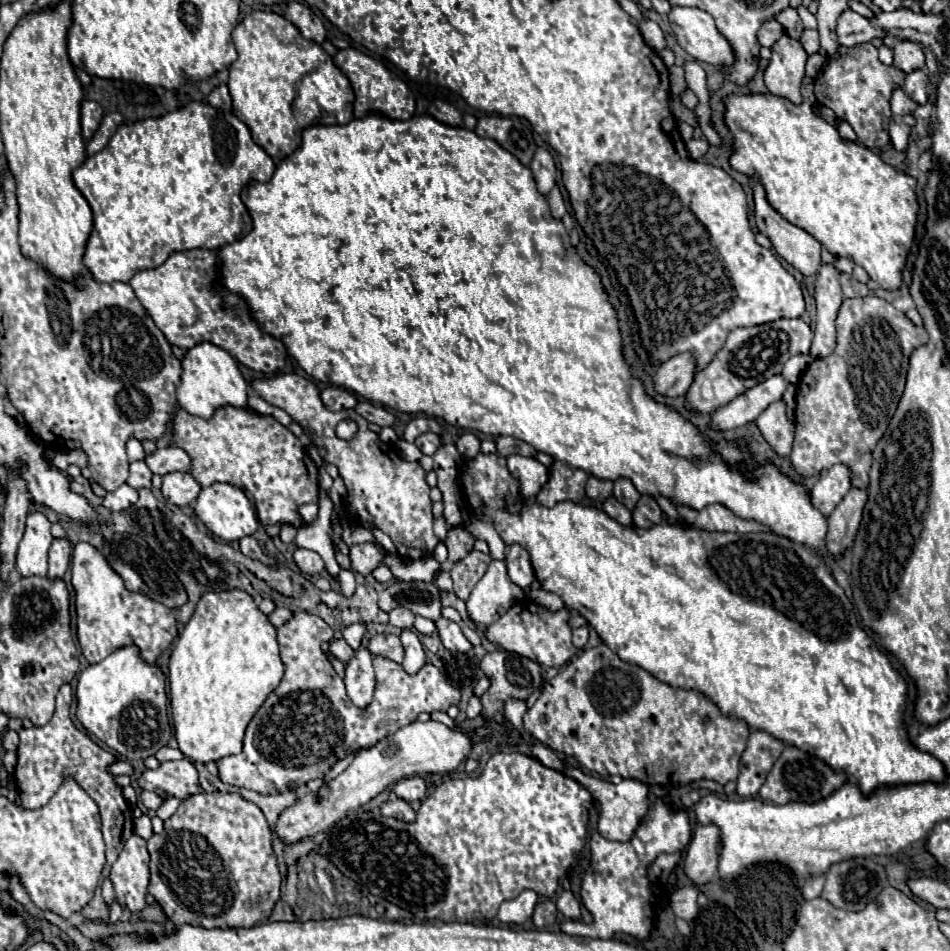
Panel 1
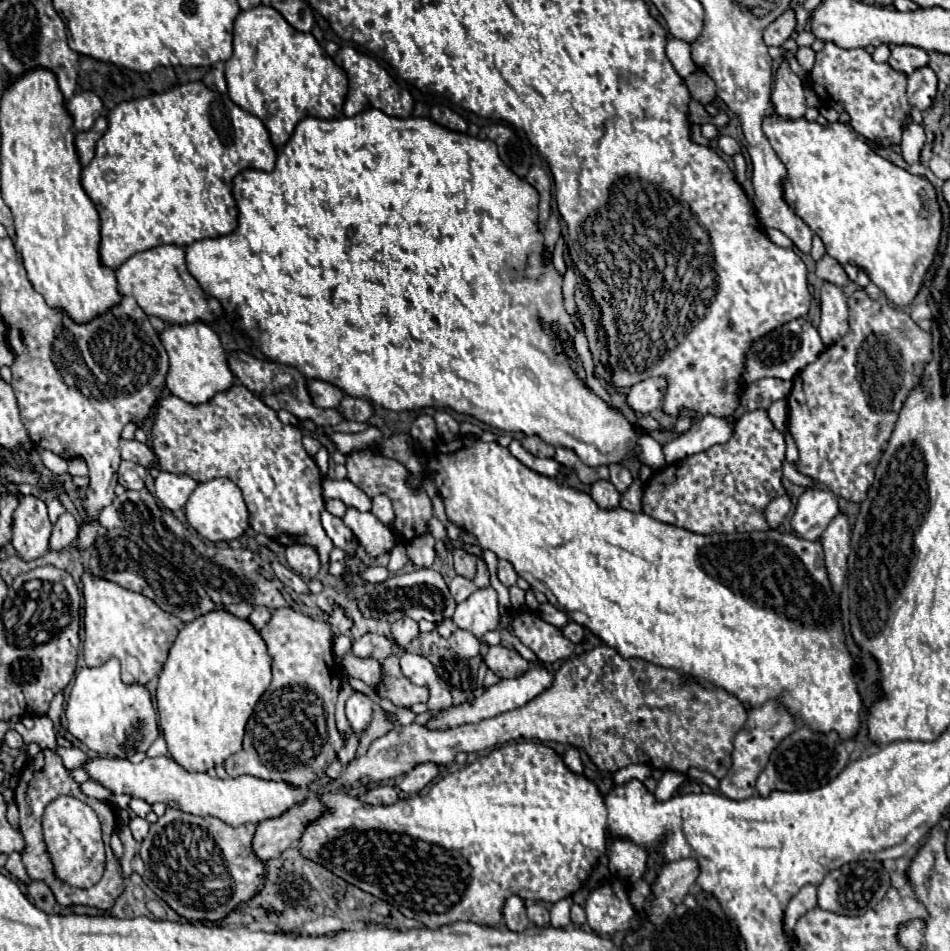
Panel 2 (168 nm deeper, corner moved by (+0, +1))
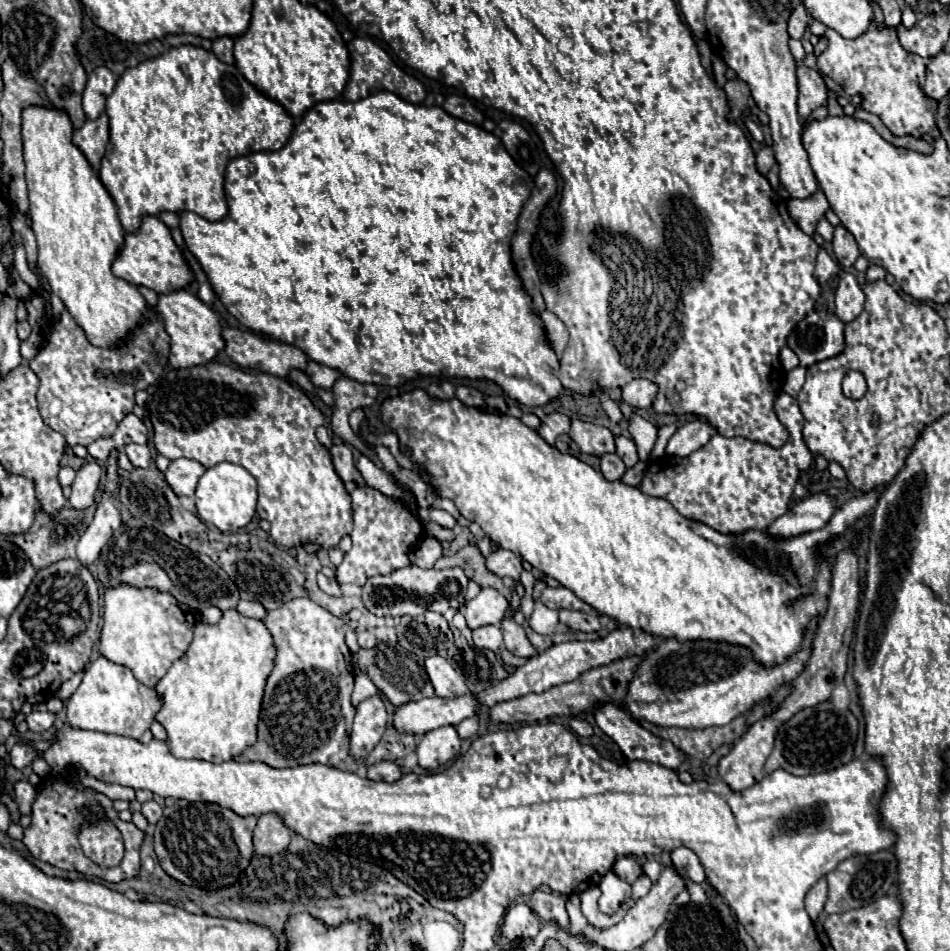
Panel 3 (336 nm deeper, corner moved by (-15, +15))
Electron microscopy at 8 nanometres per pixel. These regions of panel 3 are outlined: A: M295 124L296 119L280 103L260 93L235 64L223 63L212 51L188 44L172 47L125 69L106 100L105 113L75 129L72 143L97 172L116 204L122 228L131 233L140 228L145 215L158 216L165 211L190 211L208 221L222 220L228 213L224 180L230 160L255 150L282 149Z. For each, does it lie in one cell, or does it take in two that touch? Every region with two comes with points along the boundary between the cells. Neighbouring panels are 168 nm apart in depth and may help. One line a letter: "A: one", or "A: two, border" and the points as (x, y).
A: two, border (105, 112), (108, 119), (108, 141), (98, 172)

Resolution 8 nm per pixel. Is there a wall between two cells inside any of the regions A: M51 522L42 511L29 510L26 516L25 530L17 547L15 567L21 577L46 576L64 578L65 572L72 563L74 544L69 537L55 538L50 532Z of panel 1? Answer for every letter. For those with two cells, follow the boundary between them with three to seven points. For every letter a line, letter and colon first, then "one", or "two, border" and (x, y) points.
A: two, border (53, 538), (47, 550), (48, 574)

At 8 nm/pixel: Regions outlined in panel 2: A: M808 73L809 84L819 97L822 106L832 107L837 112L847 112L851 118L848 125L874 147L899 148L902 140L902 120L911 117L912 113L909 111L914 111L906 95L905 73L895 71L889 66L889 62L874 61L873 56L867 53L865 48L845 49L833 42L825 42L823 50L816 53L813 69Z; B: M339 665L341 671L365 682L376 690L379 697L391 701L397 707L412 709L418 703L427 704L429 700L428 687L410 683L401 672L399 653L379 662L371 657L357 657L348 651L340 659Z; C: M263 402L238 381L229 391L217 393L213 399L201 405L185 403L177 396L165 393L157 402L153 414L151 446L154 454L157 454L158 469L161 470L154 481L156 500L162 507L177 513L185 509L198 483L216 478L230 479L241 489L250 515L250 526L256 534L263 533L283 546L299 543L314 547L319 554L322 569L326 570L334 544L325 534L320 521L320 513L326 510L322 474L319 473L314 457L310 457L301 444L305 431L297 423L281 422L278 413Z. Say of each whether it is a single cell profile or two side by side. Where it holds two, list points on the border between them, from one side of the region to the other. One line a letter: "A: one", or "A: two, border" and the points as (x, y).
A: one
B: two, border (380, 662), (380, 680), (375, 688)
C: two, border (161, 470), (185, 472), (197, 483)

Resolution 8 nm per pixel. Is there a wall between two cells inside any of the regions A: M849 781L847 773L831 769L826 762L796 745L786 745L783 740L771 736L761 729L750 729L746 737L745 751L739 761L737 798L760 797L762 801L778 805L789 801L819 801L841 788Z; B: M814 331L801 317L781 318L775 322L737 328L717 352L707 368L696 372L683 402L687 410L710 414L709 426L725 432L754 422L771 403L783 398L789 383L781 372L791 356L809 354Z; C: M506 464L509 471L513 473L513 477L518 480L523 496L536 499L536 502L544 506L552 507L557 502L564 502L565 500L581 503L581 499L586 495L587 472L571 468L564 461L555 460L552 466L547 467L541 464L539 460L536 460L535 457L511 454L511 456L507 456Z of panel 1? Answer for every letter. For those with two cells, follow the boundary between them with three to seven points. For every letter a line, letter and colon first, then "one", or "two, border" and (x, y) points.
A: two, border (786, 745), (766, 773), (764, 782), (758, 789), (758, 796)
B: two, border (779, 375), (771, 375), (753, 387), (749, 387), (717, 407), (710, 414)
C: two, border (550, 467), (549, 476), (544, 486), (536, 494), (536, 498)

